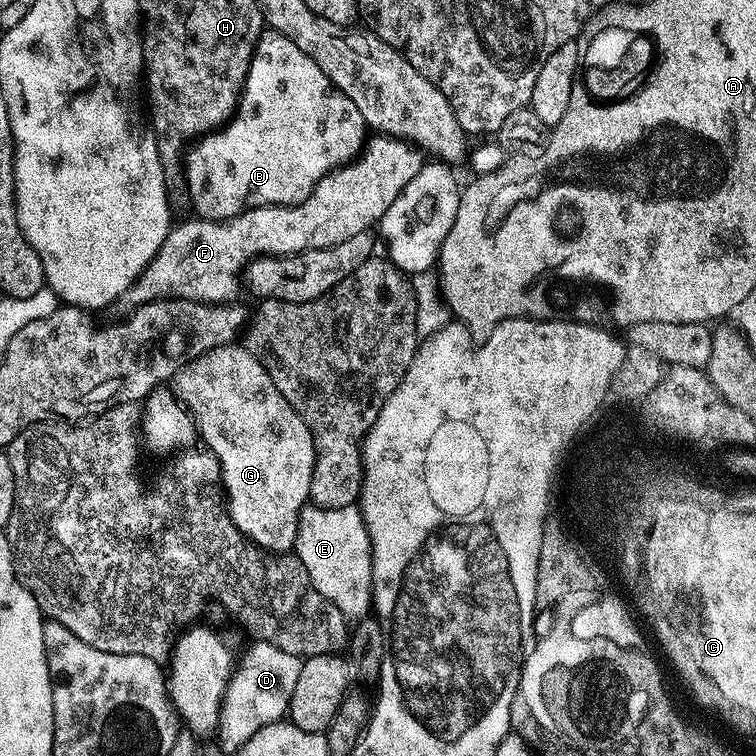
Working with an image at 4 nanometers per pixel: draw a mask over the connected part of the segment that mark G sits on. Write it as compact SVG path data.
M229 342L224 345L209 348L208 351L201 351L199 354L196 354L198 355L196 357L193 355L191 359L181 364L180 368L173 374L170 381L170 391L173 397L186 409L195 431L198 433L198 436L204 439L205 446L212 451L211 459L220 466L219 479L222 481L222 485L224 484L225 494L228 495L226 515L235 528L235 531L239 533L241 537L251 541L252 544L254 542L258 547L265 548L266 551L272 552L268 554L288 554L293 551L296 543L296 531L300 525L300 512L310 500L310 478L314 470L316 451L312 445L312 435L308 429L308 424L302 422L300 415L290 406L290 402L286 402L286 398L282 398L278 386L274 386L270 374L260 365L258 357L247 347L241 346L241 348L239 348L238 345L239 343Z

